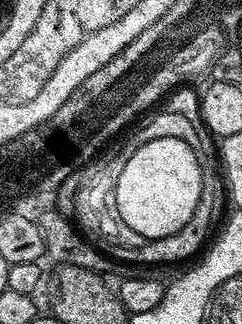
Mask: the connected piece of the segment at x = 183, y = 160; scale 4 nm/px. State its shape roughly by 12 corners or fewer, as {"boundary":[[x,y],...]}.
{"boundary":[[143,143],[120,166],[119,215],[146,241],[200,201],[198,150]]}

